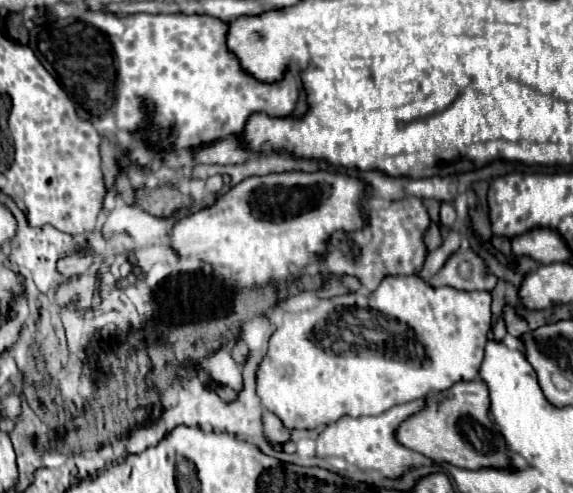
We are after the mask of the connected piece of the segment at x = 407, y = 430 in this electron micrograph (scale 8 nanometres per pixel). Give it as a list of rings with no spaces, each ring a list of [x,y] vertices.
[[[477,378],[471,382],[459,382],[455,388],[427,396],[423,410],[409,416],[395,430],[399,444],[429,456],[435,462],[449,462],[459,468],[511,468],[503,436],[489,422],[489,390],[487,384]]]

